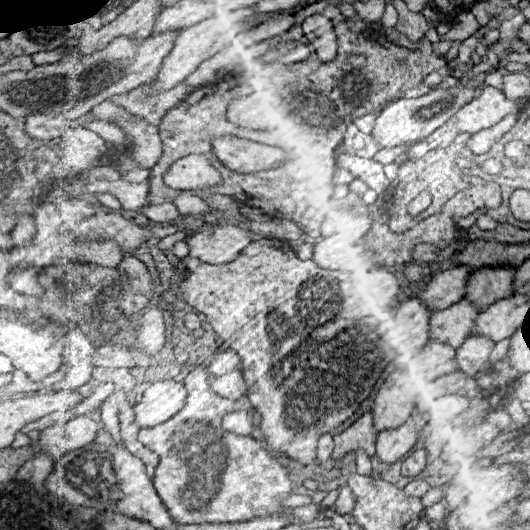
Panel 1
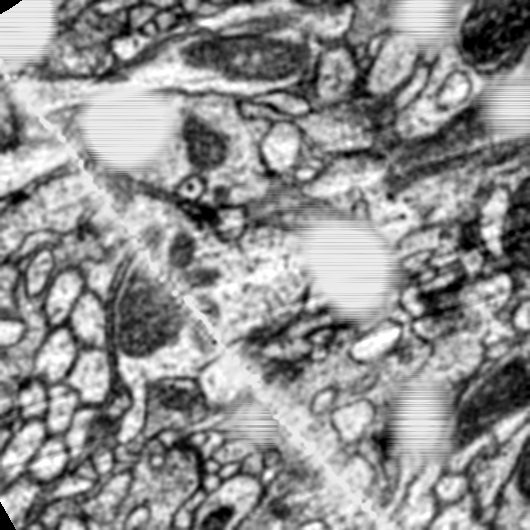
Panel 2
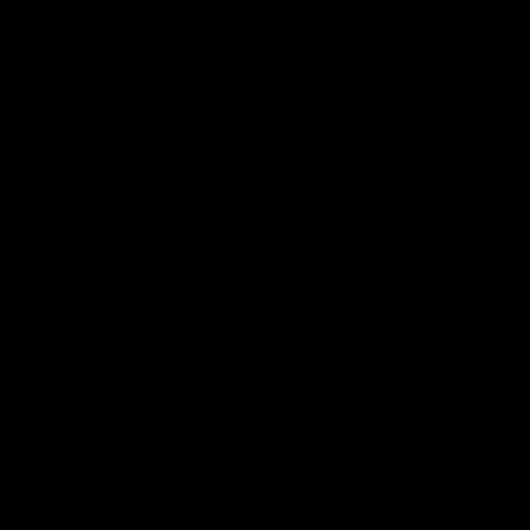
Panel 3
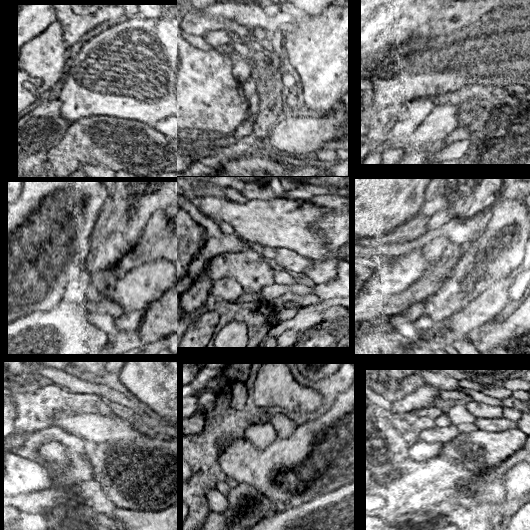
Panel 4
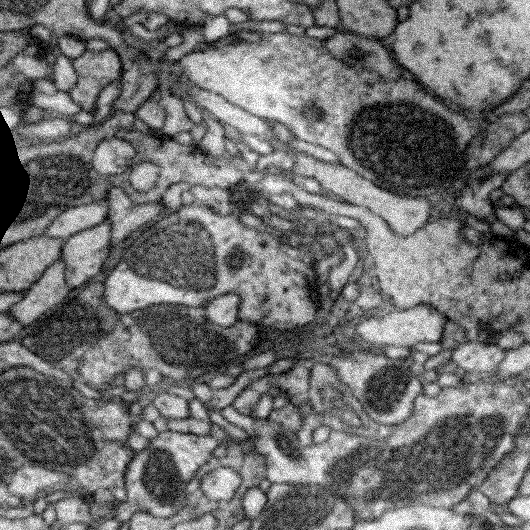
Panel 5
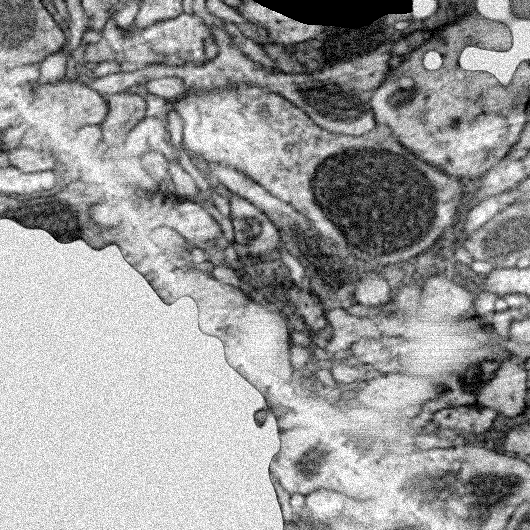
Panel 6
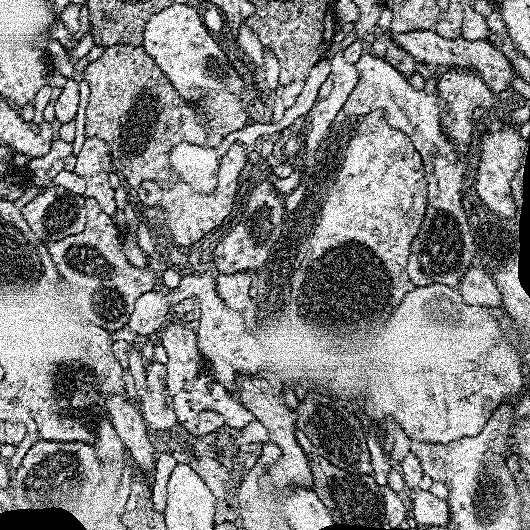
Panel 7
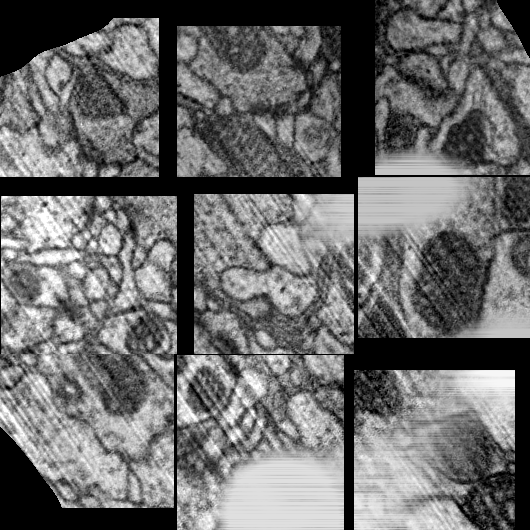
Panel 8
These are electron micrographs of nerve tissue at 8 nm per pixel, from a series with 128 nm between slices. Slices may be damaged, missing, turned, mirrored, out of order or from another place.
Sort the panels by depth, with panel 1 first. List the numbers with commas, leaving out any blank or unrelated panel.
1, 2, 4, 5, 6, 7, 8

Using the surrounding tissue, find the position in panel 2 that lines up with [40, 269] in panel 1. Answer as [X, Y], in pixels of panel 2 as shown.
[447, 195]

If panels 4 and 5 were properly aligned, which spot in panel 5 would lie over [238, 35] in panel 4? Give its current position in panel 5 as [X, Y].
[318, 228]

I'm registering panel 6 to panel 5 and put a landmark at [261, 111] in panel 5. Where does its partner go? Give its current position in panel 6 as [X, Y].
[235, 156]

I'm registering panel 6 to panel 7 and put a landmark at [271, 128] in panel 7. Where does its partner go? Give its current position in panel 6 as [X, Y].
[193, 253]

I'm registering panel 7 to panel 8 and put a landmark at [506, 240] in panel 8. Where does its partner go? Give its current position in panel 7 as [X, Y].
[414, 282]

